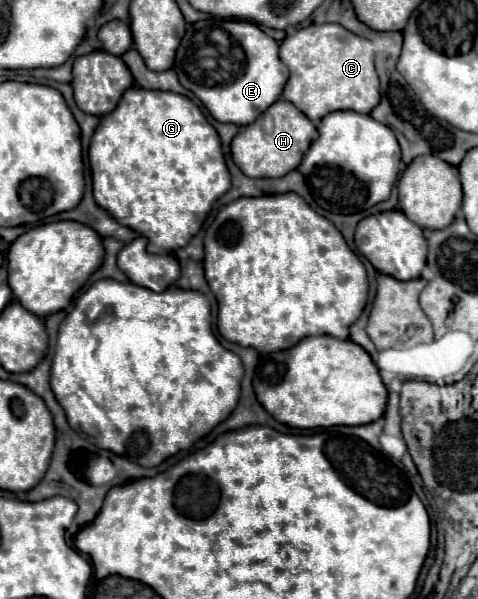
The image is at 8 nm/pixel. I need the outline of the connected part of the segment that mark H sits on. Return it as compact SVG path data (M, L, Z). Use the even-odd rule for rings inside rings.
M276 101L254 123L240 129L232 141L232 159L248 177L282 177L300 165L304 153L316 137L316 127L302 111L298 111L290 101Z

